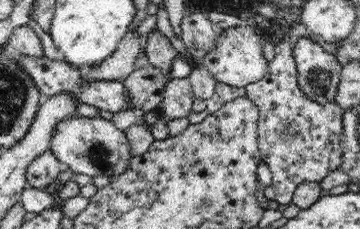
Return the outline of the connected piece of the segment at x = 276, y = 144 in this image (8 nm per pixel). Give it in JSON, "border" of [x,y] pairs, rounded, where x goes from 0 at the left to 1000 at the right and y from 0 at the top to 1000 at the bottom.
{"border":[[[794,162],[769,175],[764,253],[744,275],[744,310],[731,345],[694,362],[683,380],[644,380],[606,362],[597,415],[572,437],[572,480],[556,493],[528,489],[519,507],[531,546],[561,537],[572,511],[594,502],[650,432],[692,428],[719,480],[719,603],[714,611],[725,703],[756,755],[753,817],[764,825],[764,873],[783,895],[814,886],[811,860],[822,817],[839,795],[889,795],[919,747],[947,729],[953,703],[950,467],[933,445],[883,454],[861,437],[828,367],[828,306],[814,245],[811,175]]]}

